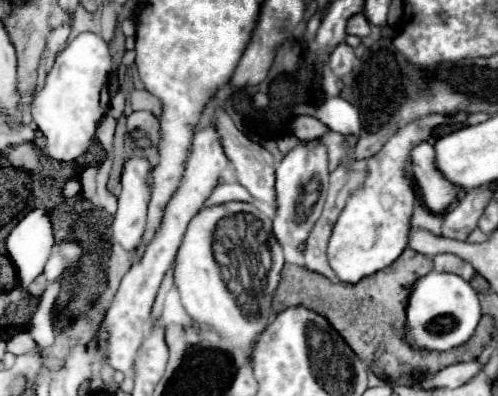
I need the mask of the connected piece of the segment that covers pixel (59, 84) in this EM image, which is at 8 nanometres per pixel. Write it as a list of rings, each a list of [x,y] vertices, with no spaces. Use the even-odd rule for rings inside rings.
[[[82,32],[82,34],[74,36],[72,40],[68,40],[66,48],[58,54],[52,70],[46,76],[42,90],[36,92],[36,96],[32,100],[32,120],[36,122],[38,130],[46,138],[46,152],[50,158],[60,160],[60,162],[72,162],[90,148],[98,122],[102,120],[102,116],[106,114],[108,104],[110,104],[110,94],[108,94],[110,68],[112,68],[110,50],[108,50],[106,42],[94,32]]]

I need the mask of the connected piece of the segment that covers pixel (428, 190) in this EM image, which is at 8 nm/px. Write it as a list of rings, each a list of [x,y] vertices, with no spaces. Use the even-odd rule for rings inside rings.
[[[422,142],[412,148],[412,170],[420,186],[422,202],[430,212],[444,214],[460,200],[462,190],[448,186],[448,182],[444,182],[444,174],[436,170],[436,154],[432,144]]]

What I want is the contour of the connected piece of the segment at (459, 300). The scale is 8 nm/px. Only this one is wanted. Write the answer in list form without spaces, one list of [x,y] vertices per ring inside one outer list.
[[[432,270],[414,284],[408,296],[406,316],[408,316],[406,338],[414,348],[448,350],[462,346],[472,338],[482,318],[482,306],[478,300],[478,292],[464,278]]]

